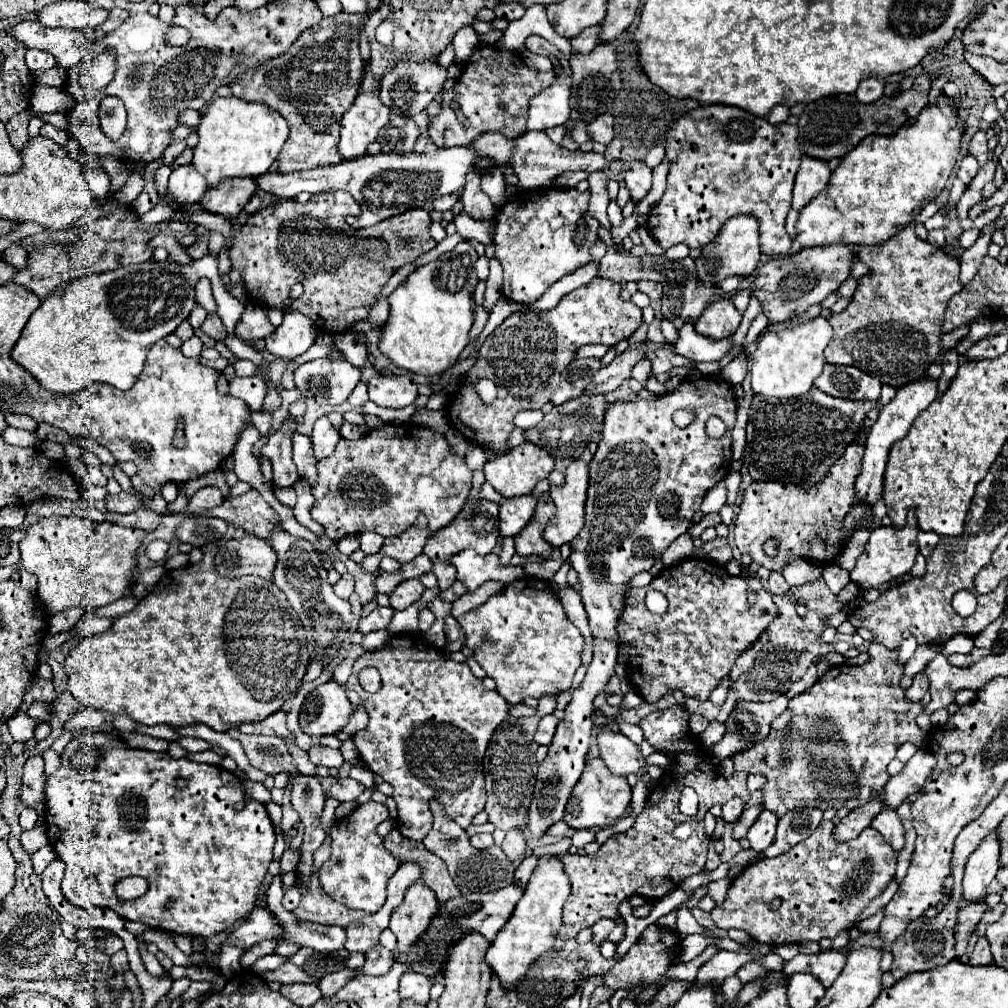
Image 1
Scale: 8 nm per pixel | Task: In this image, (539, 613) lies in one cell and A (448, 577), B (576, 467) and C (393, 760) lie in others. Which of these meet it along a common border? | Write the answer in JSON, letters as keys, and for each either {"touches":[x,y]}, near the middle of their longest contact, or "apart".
{"A":"apart","B":"apart","C":{"touches":[504,697]}}

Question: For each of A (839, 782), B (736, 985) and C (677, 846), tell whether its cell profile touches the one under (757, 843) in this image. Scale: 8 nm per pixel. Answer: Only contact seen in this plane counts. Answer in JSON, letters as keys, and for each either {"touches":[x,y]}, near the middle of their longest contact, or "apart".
{"A":{"touches":[771,811]},"B":"apart","C":"apart"}

